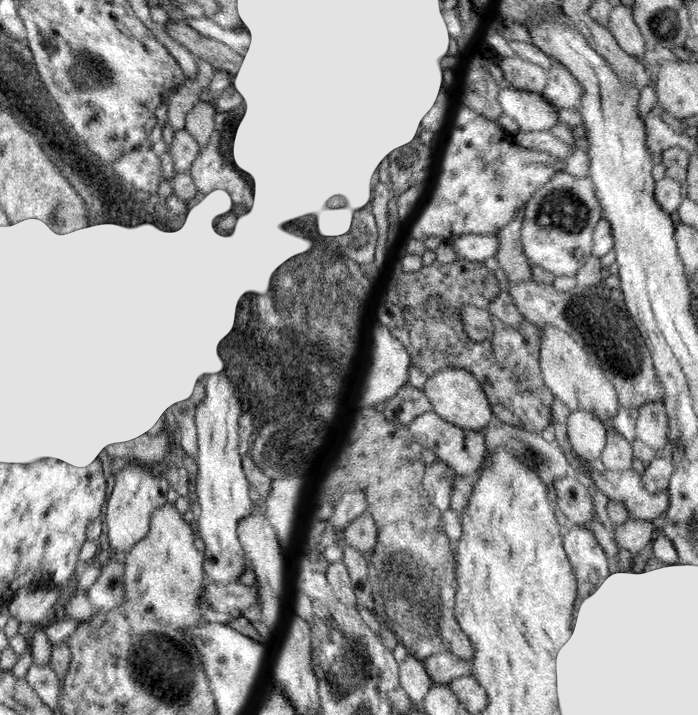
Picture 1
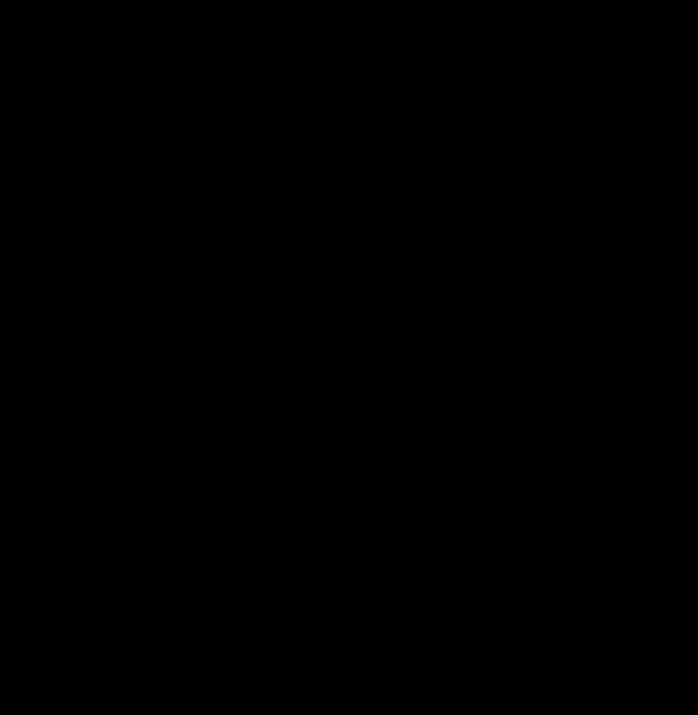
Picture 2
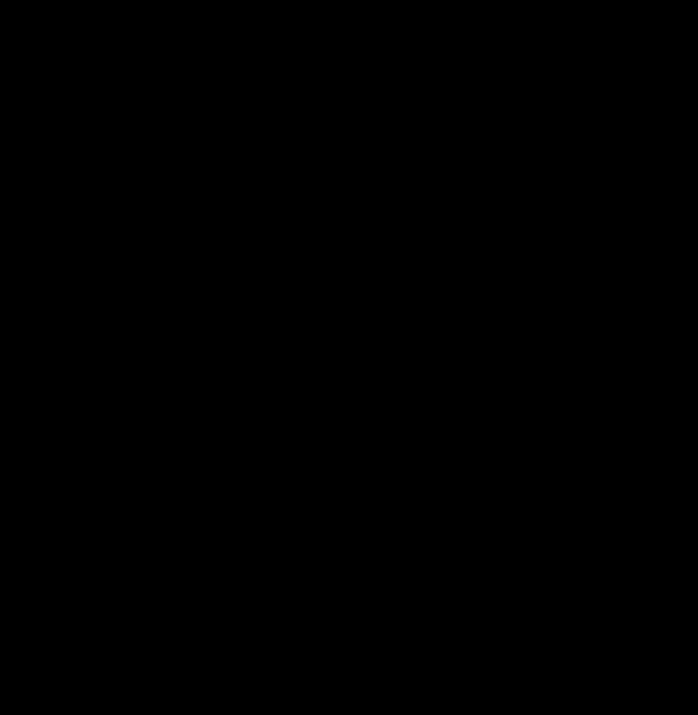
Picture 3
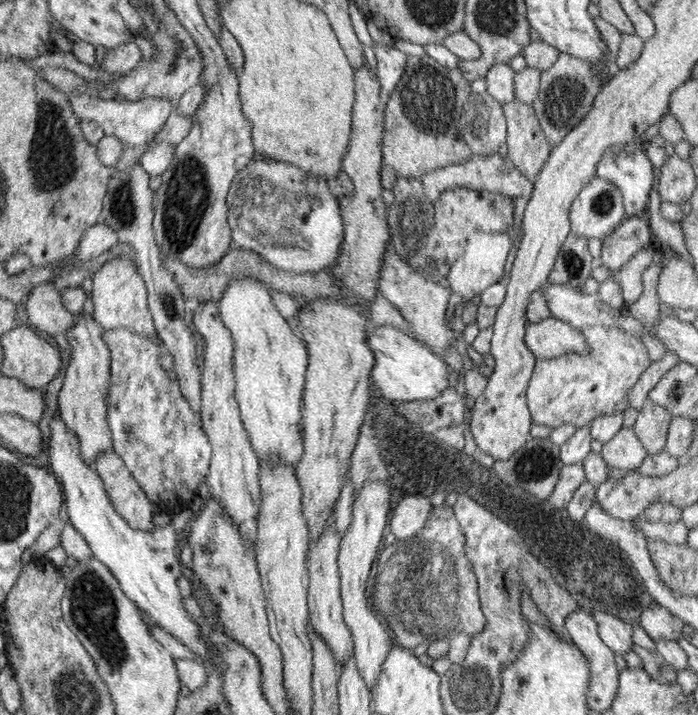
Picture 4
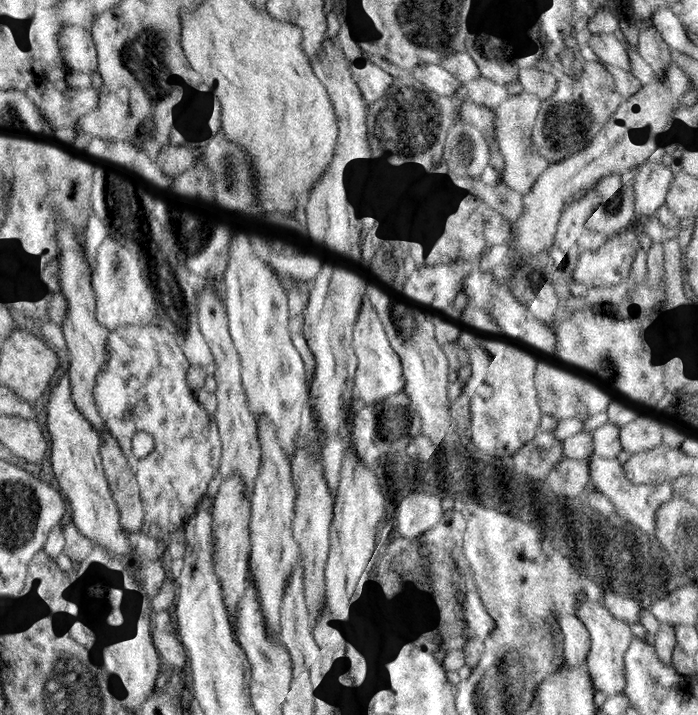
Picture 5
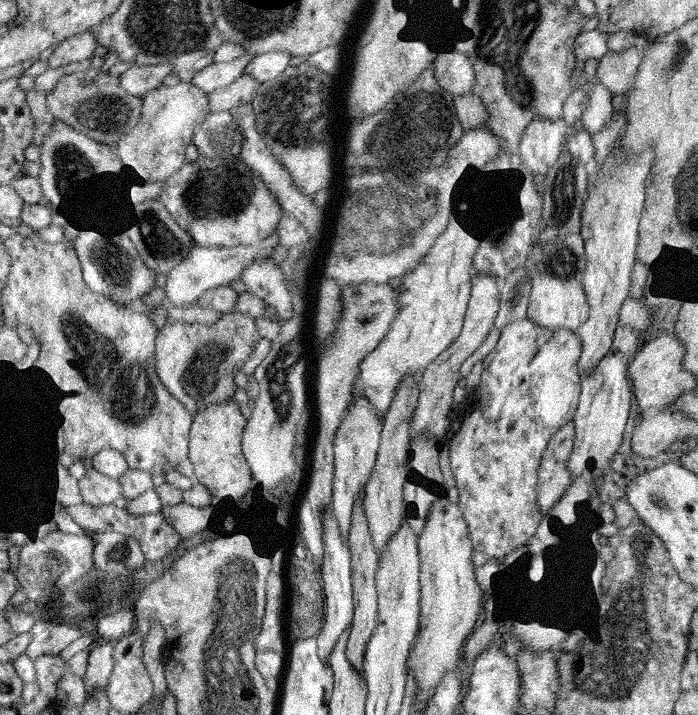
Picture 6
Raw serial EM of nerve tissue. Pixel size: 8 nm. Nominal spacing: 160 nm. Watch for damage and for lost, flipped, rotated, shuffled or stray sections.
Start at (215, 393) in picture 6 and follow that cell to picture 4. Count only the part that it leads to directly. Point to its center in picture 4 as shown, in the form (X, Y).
(547, 339)

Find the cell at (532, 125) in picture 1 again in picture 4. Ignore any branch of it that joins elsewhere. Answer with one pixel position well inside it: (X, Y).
(499, 79)

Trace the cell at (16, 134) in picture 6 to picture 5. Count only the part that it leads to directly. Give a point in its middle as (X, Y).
(651, 47)

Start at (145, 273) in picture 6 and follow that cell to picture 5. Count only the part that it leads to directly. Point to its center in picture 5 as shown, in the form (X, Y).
(611, 263)

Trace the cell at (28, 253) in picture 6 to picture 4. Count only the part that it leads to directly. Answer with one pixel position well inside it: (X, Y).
(572, 387)

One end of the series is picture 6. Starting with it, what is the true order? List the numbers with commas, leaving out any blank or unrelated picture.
6, 5, 4, 1

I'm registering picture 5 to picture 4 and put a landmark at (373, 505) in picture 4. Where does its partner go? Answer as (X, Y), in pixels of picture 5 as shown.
(359, 527)

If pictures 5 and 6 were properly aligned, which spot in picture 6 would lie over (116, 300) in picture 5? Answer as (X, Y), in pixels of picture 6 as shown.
(565, 307)

